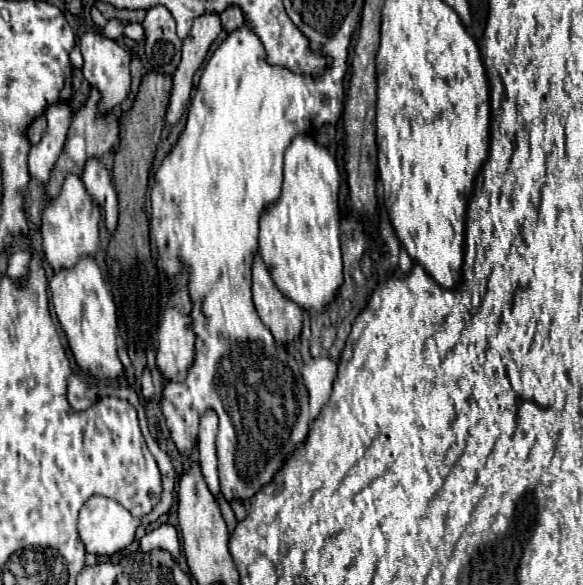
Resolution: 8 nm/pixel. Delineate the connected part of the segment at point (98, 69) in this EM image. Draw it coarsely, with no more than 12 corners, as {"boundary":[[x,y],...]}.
{"boundary":[[100,32],[80,38],[84,78],[110,110],[130,92],[130,54]]}

